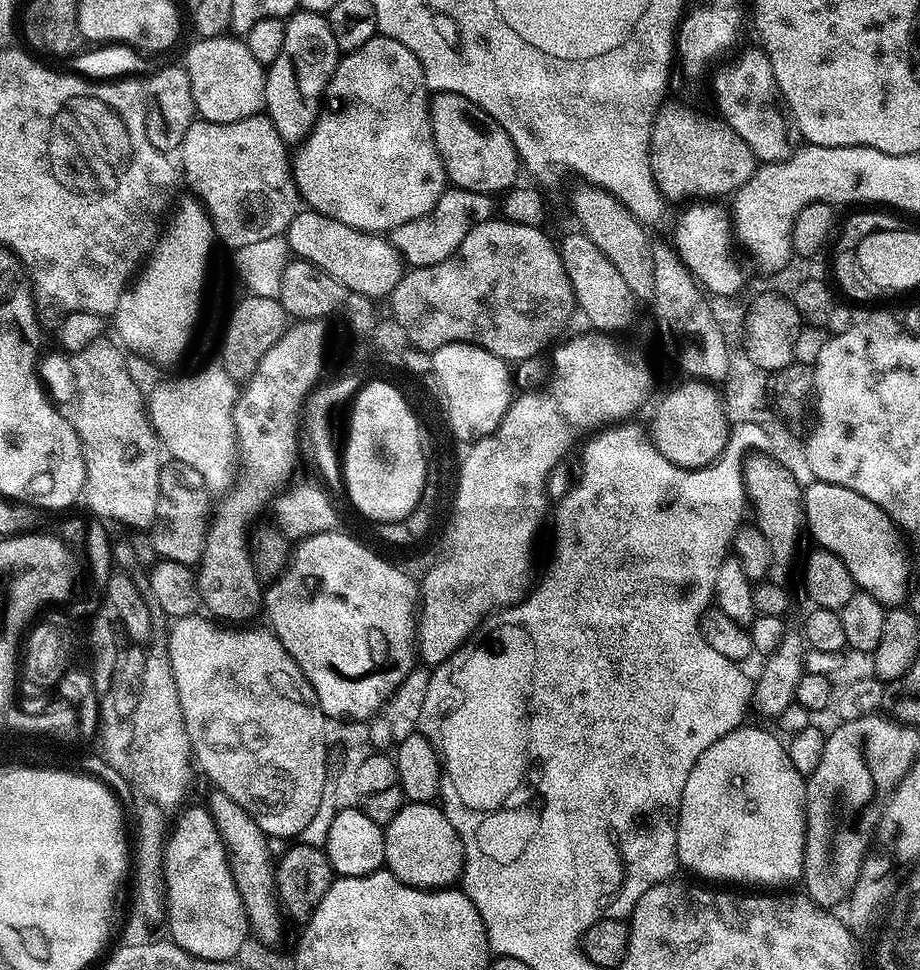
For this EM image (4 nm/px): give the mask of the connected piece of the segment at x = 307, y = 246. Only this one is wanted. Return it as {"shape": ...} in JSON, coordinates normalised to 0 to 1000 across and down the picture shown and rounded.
{"shape":[[[323,219],[315,229],[311,246],[313,259],[318,265],[336,268],[388,305],[425,306],[428,295],[433,295],[441,279],[441,273],[430,261],[425,246],[408,239],[395,239],[385,233],[376,233],[363,225],[351,223],[349,219]]]}

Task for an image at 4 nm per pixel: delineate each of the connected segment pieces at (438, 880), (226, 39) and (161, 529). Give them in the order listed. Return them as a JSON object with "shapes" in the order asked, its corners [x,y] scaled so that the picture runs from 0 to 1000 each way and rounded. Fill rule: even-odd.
{"shapes":[[[[440,828],[417,854],[421,898],[448,915],[483,918],[501,906],[504,897],[504,873],[491,848],[485,843],[482,832],[473,828]]],[[[252,35],[210,42],[198,62],[198,69],[204,73],[214,121],[245,128],[279,119],[287,111],[289,70],[272,56],[268,44]]],[[[190,472],[184,475],[184,478],[182,475],[174,480],[170,539],[163,545],[165,562],[175,577],[213,584],[217,580],[228,539],[228,501],[222,496],[220,489],[211,485],[211,480],[202,480],[202,476]]]]}

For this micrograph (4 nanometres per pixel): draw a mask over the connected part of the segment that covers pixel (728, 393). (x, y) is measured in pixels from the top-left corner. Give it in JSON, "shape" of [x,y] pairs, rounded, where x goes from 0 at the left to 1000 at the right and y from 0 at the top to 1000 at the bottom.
{"shape":[[[800,361],[795,364],[792,369],[792,381],[788,391],[785,393],[785,407],[787,411],[788,427],[797,438],[823,437],[833,443],[833,447],[839,453],[840,459],[852,458],[857,467],[850,470],[850,477],[860,485],[863,493],[872,501],[883,498],[885,492],[880,480],[876,476],[873,465],[866,464],[871,461],[871,451],[865,451],[859,442],[855,441],[853,434],[841,424],[837,415],[837,388],[836,385],[828,382],[815,369],[809,366],[808,362]]]}

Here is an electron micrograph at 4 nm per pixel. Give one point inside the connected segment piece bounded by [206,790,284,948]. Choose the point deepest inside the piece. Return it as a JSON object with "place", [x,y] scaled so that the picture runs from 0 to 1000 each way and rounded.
{"place":[274,894]}

